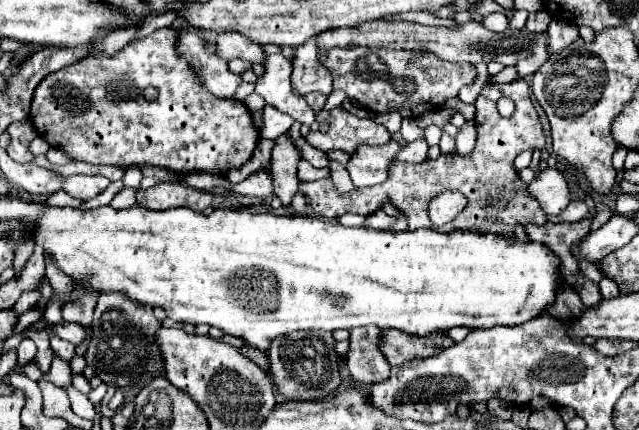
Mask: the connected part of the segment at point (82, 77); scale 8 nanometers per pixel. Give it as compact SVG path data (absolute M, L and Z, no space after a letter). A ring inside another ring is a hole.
M160 28L138 40L124 46L114 56L98 54L84 58L76 64L54 72L38 84L32 100L30 120L36 126L36 132L46 138L54 148L62 148L74 160L88 164L108 164L118 168L130 166L160 166L176 174L206 172L206 174L226 174L228 168L242 166L254 154L258 132L252 124L252 114L240 100L224 100L212 96L198 80L186 60L176 54L178 32L172 28ZM146 86L158 88L158 98L148 102L144 98Z

